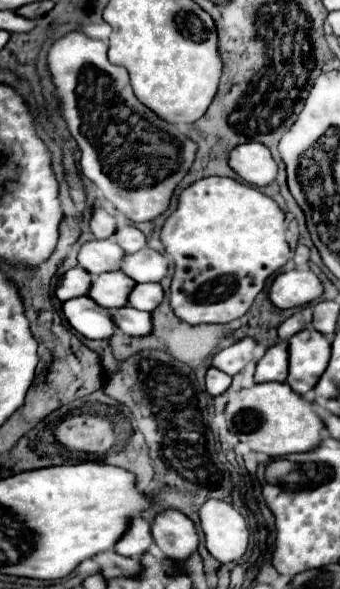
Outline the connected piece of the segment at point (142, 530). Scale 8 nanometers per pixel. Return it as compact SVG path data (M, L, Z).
M132 517L124 535L116 541L114 551L124 557L138 557L142 555L152 543L150 537L150 523L144 517Z

